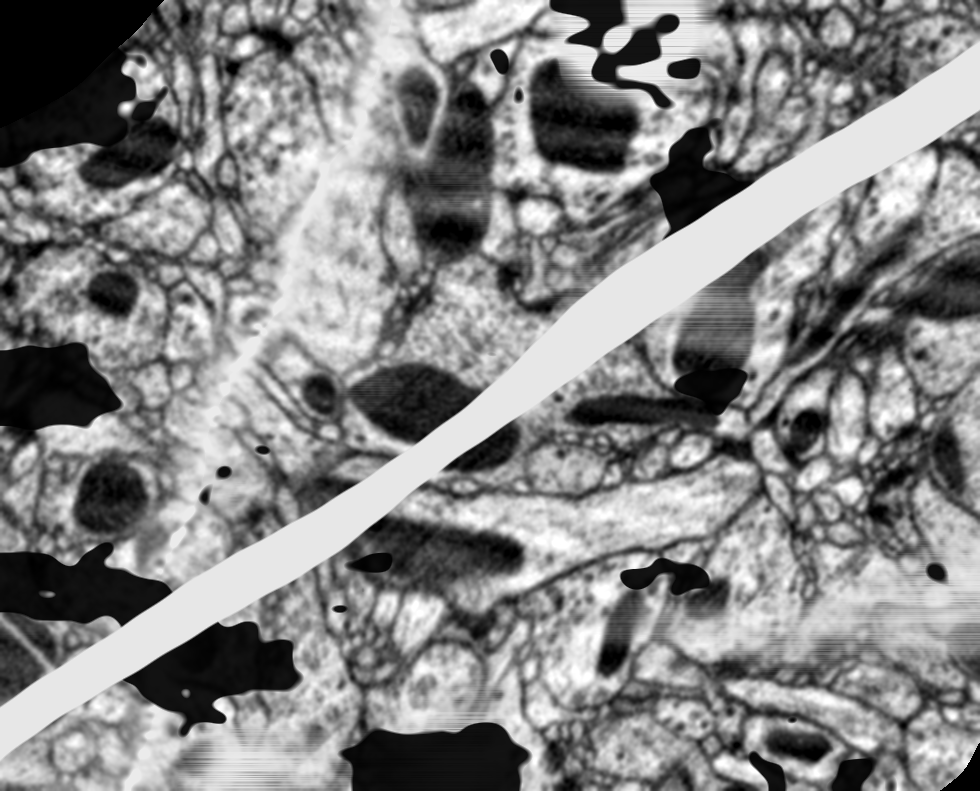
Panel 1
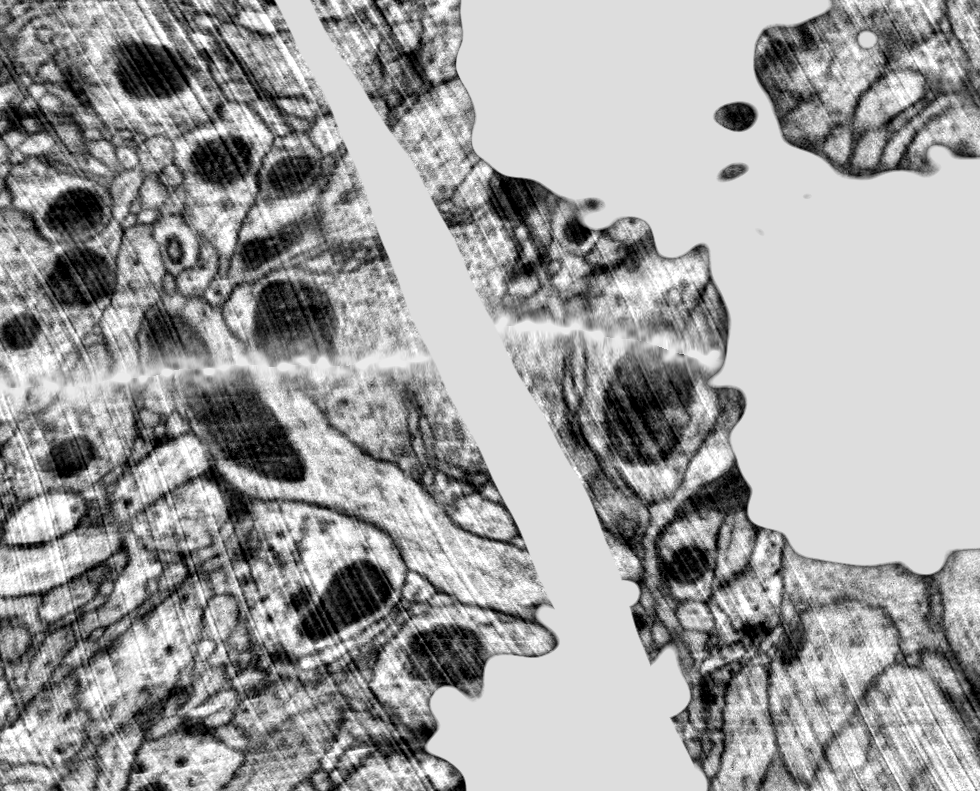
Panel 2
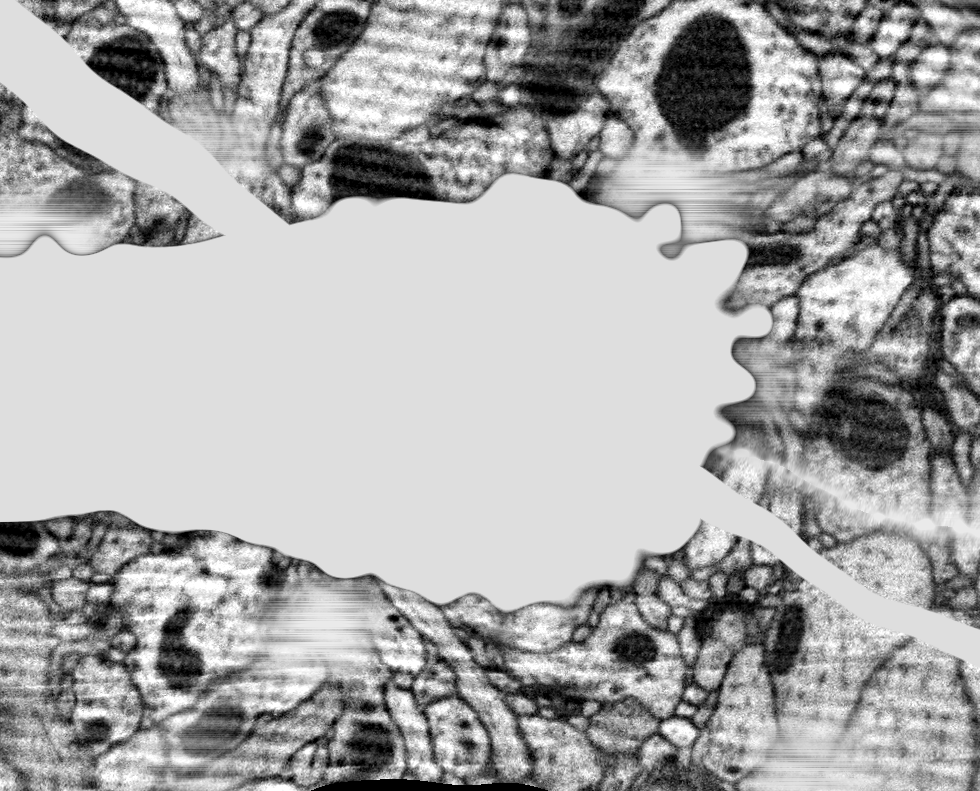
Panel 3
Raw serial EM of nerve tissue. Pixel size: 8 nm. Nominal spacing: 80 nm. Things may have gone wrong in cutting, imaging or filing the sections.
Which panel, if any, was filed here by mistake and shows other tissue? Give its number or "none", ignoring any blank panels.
none

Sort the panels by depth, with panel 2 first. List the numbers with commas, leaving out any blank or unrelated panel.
2, 1, 3

